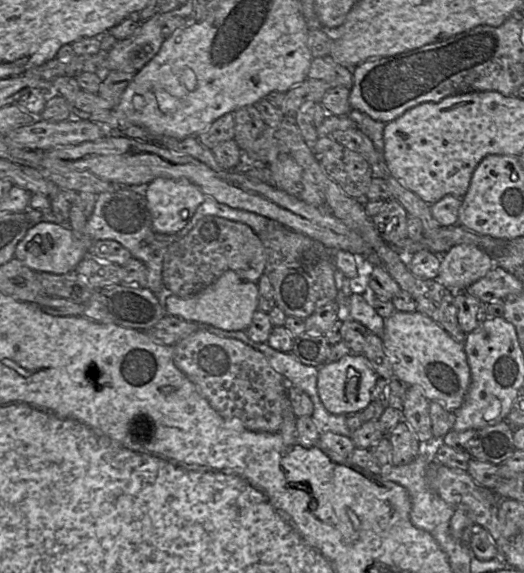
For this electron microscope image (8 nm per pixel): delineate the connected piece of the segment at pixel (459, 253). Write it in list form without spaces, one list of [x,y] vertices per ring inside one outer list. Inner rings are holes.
[[[472,244],[453,246],[442,256],[437,282],[445,286],[455,297],[474,282],[483,278],[494,267],[492,257]]]

